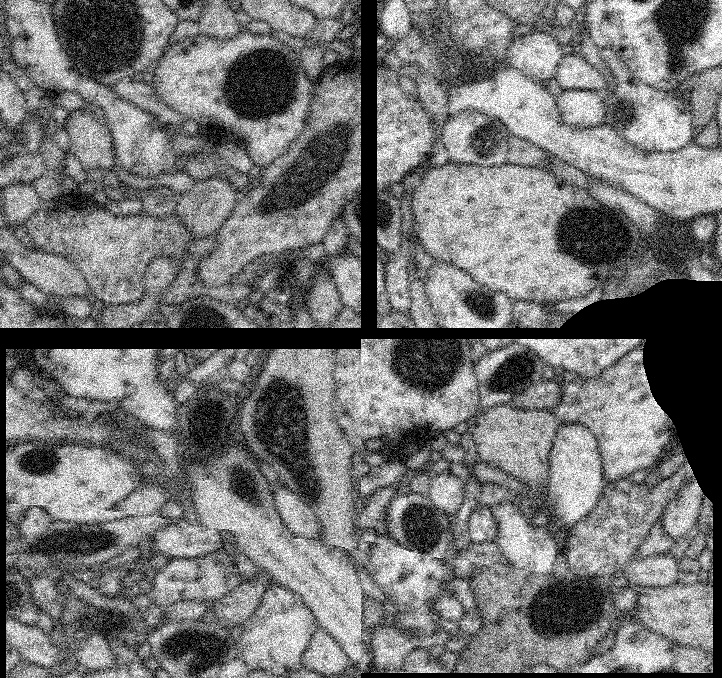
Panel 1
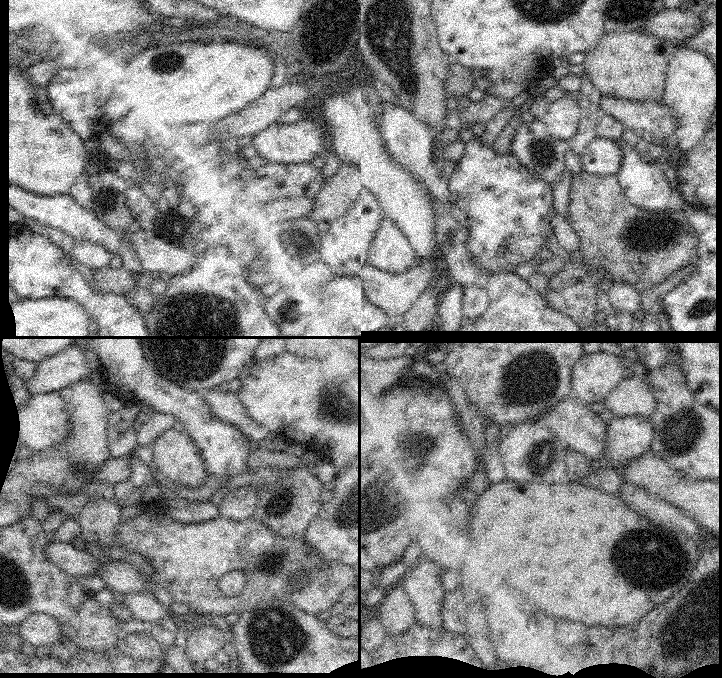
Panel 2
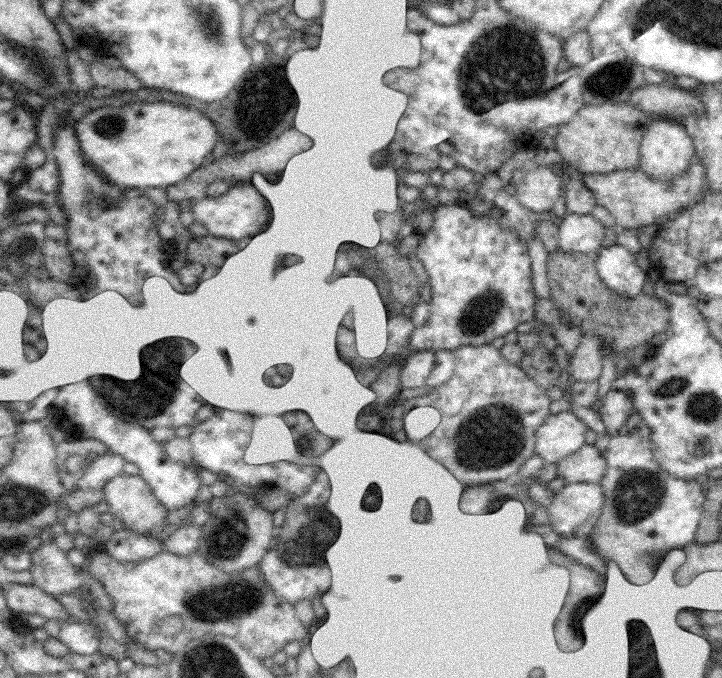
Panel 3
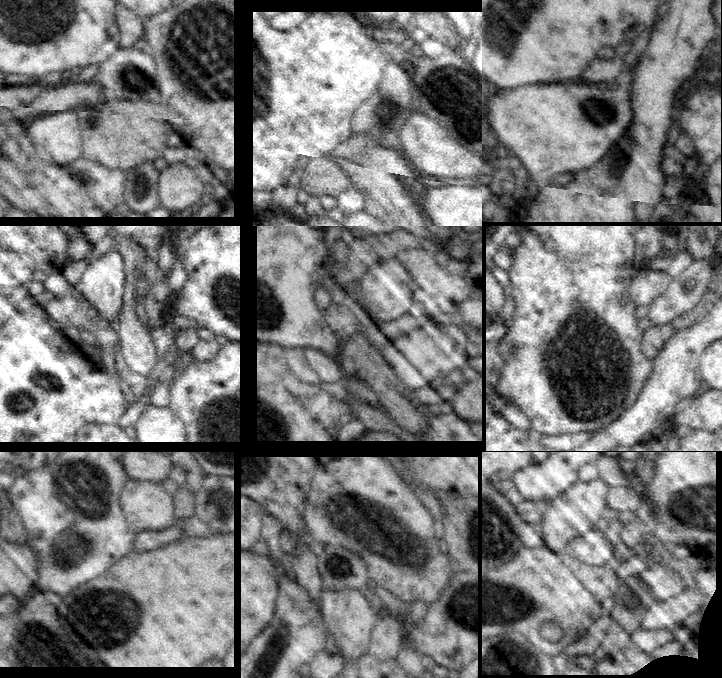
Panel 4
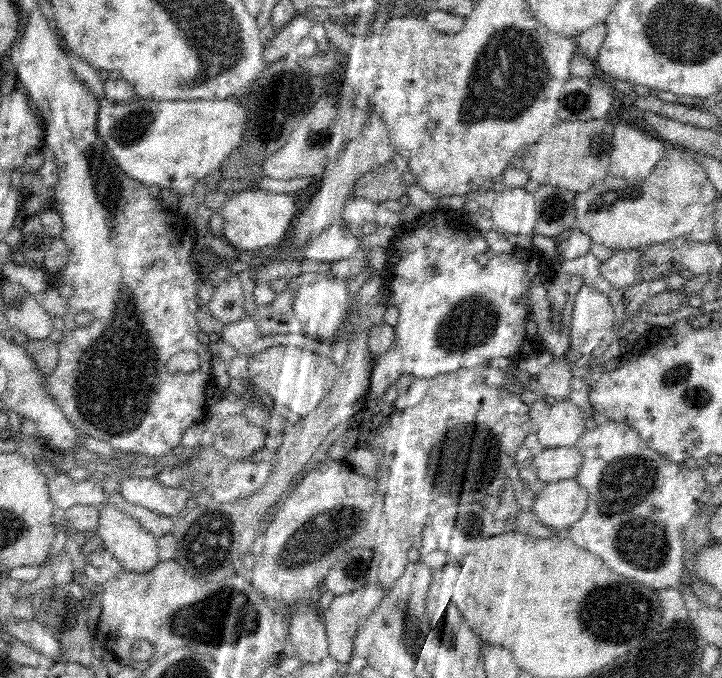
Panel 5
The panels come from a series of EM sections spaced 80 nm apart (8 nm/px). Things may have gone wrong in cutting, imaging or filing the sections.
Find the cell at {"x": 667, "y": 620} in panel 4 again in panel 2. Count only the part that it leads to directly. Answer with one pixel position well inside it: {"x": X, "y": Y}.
{"x": 75, "y": 563}

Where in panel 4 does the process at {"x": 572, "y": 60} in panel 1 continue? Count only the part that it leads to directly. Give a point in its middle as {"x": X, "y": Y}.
{"x": 139, "y": 464}

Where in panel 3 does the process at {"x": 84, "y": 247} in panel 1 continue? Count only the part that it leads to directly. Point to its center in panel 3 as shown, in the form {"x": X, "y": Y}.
{"x": 240, "y": 605}

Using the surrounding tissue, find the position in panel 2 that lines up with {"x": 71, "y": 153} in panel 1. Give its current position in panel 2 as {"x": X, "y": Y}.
{"x": 152, "y": 461}

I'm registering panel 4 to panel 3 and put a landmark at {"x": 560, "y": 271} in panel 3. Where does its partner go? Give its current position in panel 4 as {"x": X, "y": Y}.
{"x": 163, "y": 268}

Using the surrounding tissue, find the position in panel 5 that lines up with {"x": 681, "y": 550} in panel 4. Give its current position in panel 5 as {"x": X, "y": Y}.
{"x": 14, "y": 570}

